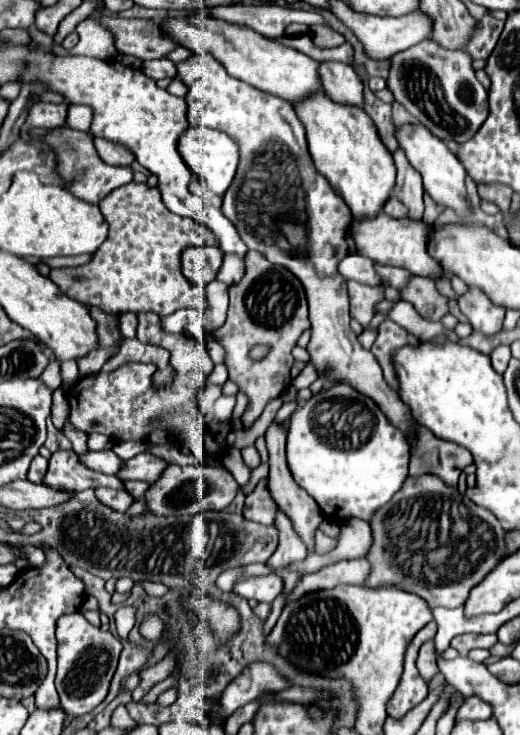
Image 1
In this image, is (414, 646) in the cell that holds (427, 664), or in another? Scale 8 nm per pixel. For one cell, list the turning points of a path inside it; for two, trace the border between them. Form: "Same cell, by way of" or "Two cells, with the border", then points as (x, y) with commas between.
Two cells, with the border (428, 682), (421, 677), (416, 662), (421, 645), (427, 643), (427, 641), (434, 640)

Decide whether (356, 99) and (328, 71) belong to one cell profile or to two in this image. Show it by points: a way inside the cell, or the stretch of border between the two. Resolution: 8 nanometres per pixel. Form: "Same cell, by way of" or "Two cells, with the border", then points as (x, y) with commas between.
Same cell, by way of (335, 89)

